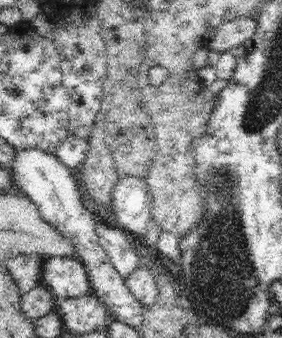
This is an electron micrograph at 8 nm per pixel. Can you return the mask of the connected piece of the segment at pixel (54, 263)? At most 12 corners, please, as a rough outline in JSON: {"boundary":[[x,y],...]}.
{"boundary":[[75,256],[45,258],[43,284],[57,304],[89,295]]}

